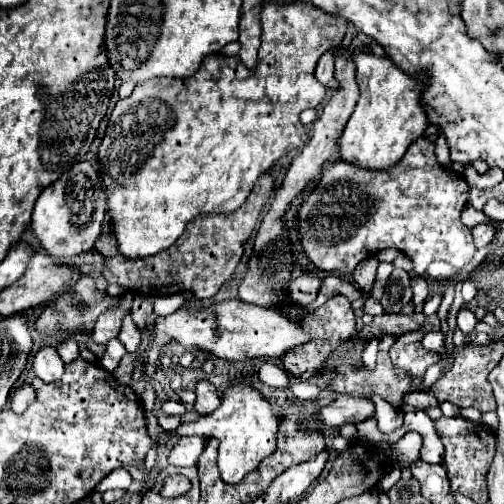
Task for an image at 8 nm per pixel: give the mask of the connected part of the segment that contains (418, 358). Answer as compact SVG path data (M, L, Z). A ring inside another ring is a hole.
M404 333L390 347L392 363L400 369L406 369L410 375L414 375L414 381L420 381L424 377L426 369L440 361L440 355L436 355L434 351L426 351L420 345L420 339L422 339L422 335Z

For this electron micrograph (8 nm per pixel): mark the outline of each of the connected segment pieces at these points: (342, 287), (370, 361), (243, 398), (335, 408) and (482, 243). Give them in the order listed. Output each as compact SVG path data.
M326 277L322 281L320 293L318 293L314 305L310 305L308 309L318 309L320 305L324 305L334 295L344 295L350 301L354 301L354 299L358 299L358 289L348 279L344 279L344 277Z
M376 338L373 339L367 346L367 348L362 353L362 360L365 364L368 364L369 366L375 366L376 365L376 356L378 353L378 345L379 345L380 339Z
M230 385L224 391L220 407L202 417L196 423L182 423L176 429L178 435L208 435L218 439L218 469L220 477L228 485L238 485L242 479L256 471L260 461L276 451L276 433L278 419L272 411L272 405L252 387L248 385Z
M334 395L334 401L322 407L314 417L316 421L328 427L338 427L344 423L360 423L368 417L374 417L374 403L370 399Z
M476 225L472 229L472 235L474 235L476 249L482 249L482 247L486 247L494 239L494 227L492 225Z

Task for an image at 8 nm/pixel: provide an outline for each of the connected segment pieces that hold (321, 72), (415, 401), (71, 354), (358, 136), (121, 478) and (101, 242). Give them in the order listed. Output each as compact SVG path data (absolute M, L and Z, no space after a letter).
M332 50L327 51L320 57L318 67L316 67L316 79L326 85L328 92L332 92L339 87L339 83L335 78L335 56Z
M408 393L404 397L404 403L410 407L416 407L416 409L430 409L430 407L440 405L432 393Z
M62 339L56 343L56 351L62 357L62 361L74 361L74 357L78 357L78 343L76 339Z
M356 53L354 65L360 99L338 141L340 157L354 165L362 165L364 169L388 169L428 127L428 117L422 105L422 91L428 77L424 73L414 77L404 69L398 69L390 57L374 53Z
M113 472L107 475L96 487L96 491L104 493L111 489L124 489L128 490L132 483L132 477L129 473Z
M112 231L110 233L102 233L98 237L98 241L94 243L94 249L104 257L122 257L122 253L118 251L118 243L116 243L116 237L114 237Z

